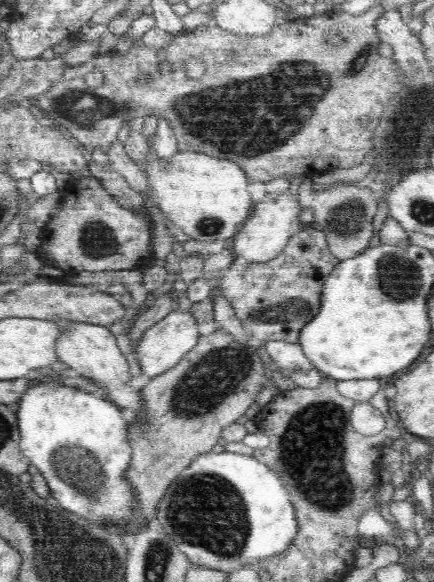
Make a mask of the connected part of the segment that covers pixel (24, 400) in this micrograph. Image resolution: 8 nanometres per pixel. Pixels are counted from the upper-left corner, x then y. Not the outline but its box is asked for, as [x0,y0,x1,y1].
[18,382,134,526]

